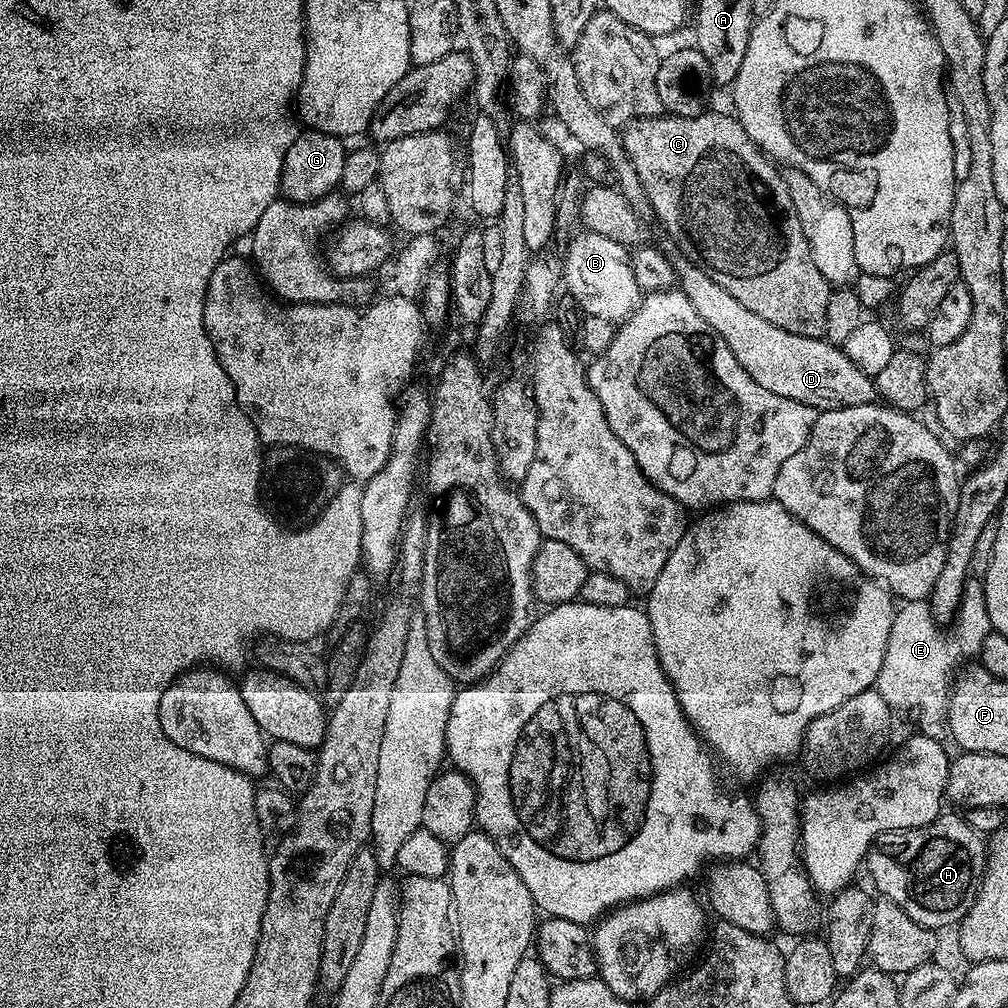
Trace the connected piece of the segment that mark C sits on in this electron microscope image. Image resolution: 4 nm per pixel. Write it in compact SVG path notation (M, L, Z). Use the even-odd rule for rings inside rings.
M706 110L694 118L648 116L627 125L622 139L625 152L645 187L651 215L660 219L661 226L672 235L687 259L742 302L746 310L754 311L774 326L814 337L825 331L830 286L818 274L814 258L810 258L810 246L806 234L802 234L802 222L794 214L794 202L790 202L790 190L783 175L746 134L735 115Z

